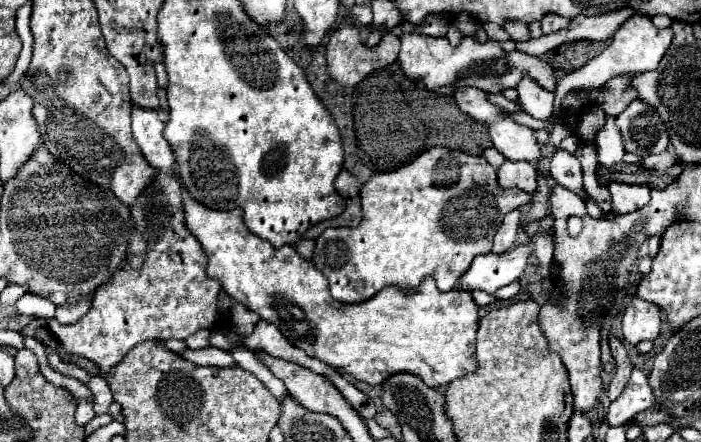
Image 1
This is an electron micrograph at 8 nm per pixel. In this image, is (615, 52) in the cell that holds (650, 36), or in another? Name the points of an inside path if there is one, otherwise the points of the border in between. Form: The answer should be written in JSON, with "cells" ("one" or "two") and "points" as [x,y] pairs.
{"cells":"one","points":[[647,33]]}

